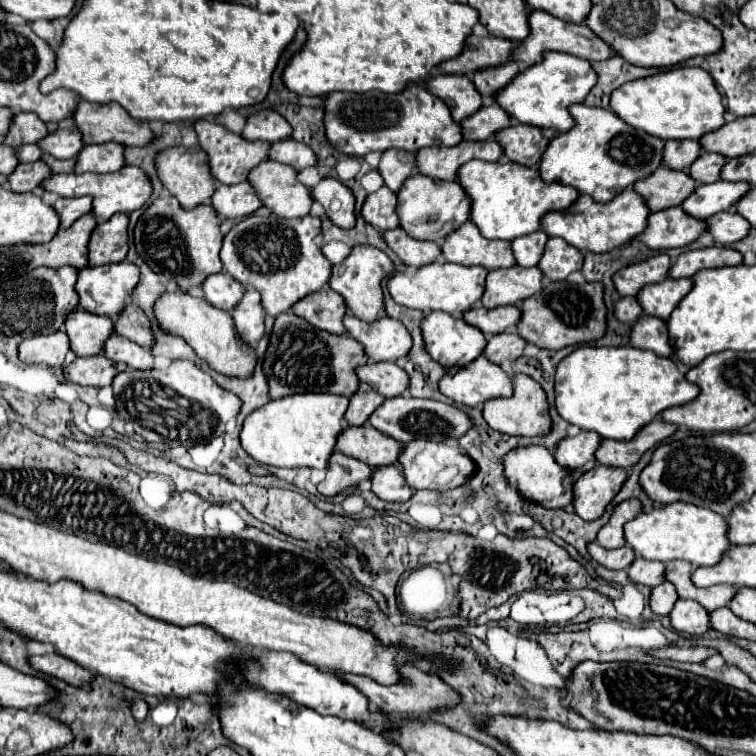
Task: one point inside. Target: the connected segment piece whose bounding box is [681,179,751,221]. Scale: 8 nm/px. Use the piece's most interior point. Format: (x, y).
(711, 198)

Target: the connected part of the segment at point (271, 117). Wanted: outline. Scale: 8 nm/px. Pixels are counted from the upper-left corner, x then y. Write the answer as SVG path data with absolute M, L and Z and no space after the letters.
M265 109L247 117L241 135L249 141L273 143L273 141L287 139L291 135L291 125L277 111Z

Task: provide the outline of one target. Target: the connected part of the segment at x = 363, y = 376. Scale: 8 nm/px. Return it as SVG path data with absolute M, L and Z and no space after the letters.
M381 361L381 363L365 363L357 367L359 381L369 383L375 391L381 391L385 397L397 397L407 391L407 373L397 367L393 361Z

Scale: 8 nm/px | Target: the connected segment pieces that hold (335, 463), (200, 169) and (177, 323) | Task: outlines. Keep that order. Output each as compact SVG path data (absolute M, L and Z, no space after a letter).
M333 451L333 455L329 457L327 477L317 485L317 491L325 497L331 497L335 493L341 493L347 487L355 487L361 479L369 479L371 473L373 471L369 465L357 459L349 459L339 451Z
M179 145L179 147L167 147L159 151L155 157L155 169L157 169L157 177L163 183L163 187L181 203L183 209L193 209L201 205L215 191L213 175L209 173L209 165L207 165L207 155L197 145L193 147Z
M181 287L173 291L165 291L153 305L155 319L165 333L177 335L189 343L189 347L197 353L199 359L209 363L211 369L231 375L231 377L249 377L255 367L255 353L237 337L233 319L227 311L221 311L207 303L201 297L193 297Z

